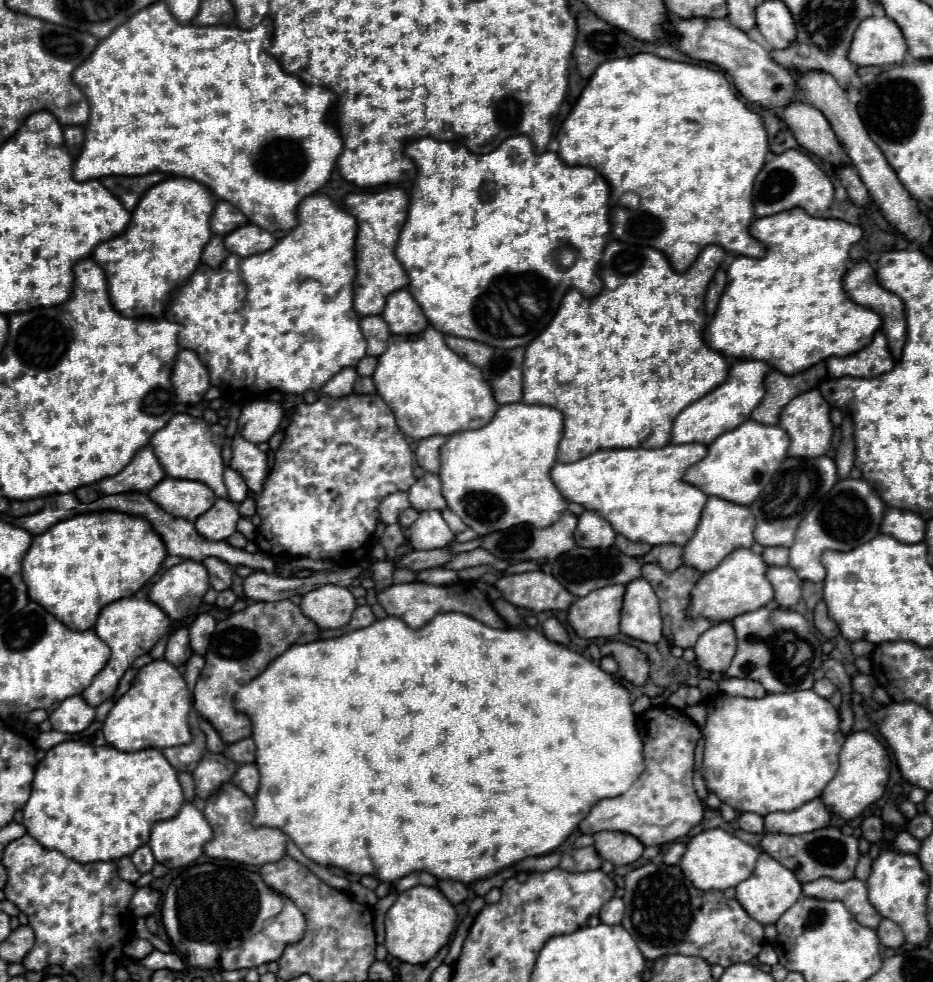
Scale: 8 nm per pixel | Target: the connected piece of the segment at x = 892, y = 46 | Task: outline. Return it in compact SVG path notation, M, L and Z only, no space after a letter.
M868 16L860 22L860 26L854 32L848 50L848 60L856 66L896 66L896 62L904 62L906 50L908 46L896 22L892 22L888 16Z

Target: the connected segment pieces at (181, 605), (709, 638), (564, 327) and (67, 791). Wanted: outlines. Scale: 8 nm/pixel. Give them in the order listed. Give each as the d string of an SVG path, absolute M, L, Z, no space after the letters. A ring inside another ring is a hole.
M182 560L168 568L148 592L148 598L156 602L172 620L182 620L198 610L206 590L210 588L208 570L194 560Z
M718 622L712 626L712 630L706 630L696 646L696 662L702 670L708 672L724 672L734 654L736 654L736 636L730 622Z
M612 240L604 250L602 272L600 272L600 276L604 280L604 290L594 298L586 298L578 290L570 290L564 296L564 302L560 304L560 308L558 308L554 320L548 324L548 328L526 346L526 358L524 358L524 364L522 364L522 370L526 370L526 374L524 374L524 402L526 404L556 406L564 414L564 436L562 436L560 446L558 446L558 462L576 462L576 460L586 458L588 454L592 454L596 450L602 450L602 448L636 448L636 446L660 448L660 446L668 446L670 444L672 422L680 414L680 410L684 410L688 404L700 400L704 394L708 394L708 390L714 390L716 386L720 386L720 382L726 380L728 370L730 370L728 358L722 356L720 352L712 350L704 342L704 330L706 330L704 294L706 294L708 282L716 274L724 256L726 256L724 248L706 246L702 250L700 258L686 272L676 272L672 268L672 264L668 262L668 258L660 250L650 248L650 246L630 246L630 244Z
M68 740L46 752L36 768L30 800L24 806L24 826L44 848L58 850L76 862L118 860L130 856L136 848L148 844L150 828L158 820L174 818L184 802L178 772L156 748L140 752L120 752L108 744L90 746Z

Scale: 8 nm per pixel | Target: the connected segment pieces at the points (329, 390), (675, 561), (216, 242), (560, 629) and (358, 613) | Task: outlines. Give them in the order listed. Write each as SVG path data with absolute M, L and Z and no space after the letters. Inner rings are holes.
M354 368L342 370L340 374L336 374L336 378L332 378L332 382L328 382L328 386L324 386L322 394L328 394L328 396L334 396L334 398L350 396L356 378L358 378L358 374L356 374Z
M662 544L662 546L654 546L646 556L646 562L650 564L658 564L660 568L672 572L682 564L682 546L678 544Z
M214 236L210 240L210 244L204 248L202 254L202 262L208 264L210 268L220 268L220 264L228 258L228 250L222 244L222 236Z
M548 618L544 624L542 624L542 632L544 632L544 636L548 638L548 640L552 640L552 642L560 642L560 644L568 644L570 642L570 638L568 638L568 632L566 632L566 628L558 622L558 618Z
M358 606L358 608L354 610L354 614L352 614L352 620L350 620L350 624L348 624L348 630L366 628L366 626L370 626L374 620L376 620L376 618L374 618L370 606Z

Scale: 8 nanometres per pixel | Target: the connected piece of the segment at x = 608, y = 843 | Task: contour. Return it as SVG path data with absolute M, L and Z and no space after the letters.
M596 832L594 838L596 838L594 846L596 846L600 858L608 860L616 866L632 864L644 852L642 842L626 832Z

